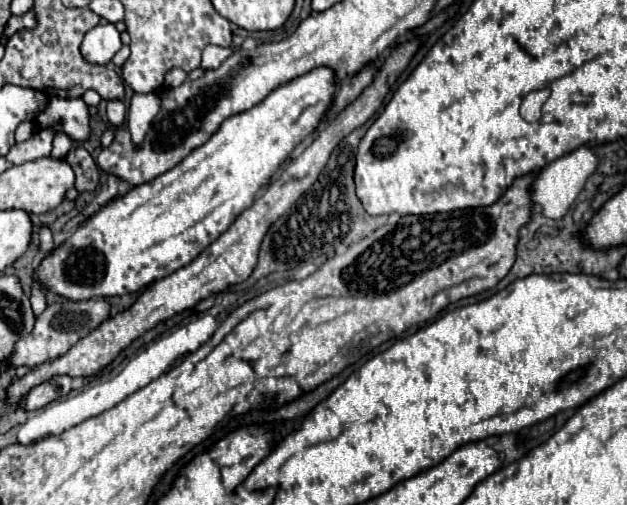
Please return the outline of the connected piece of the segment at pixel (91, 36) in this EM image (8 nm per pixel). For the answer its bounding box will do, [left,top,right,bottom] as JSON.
[81,23,121,65]

